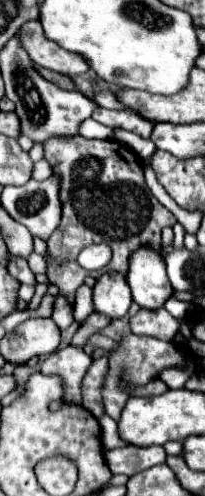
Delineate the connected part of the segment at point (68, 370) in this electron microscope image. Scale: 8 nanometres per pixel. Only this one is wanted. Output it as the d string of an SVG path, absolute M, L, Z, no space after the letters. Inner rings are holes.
M68 345L64 349L58 349L54 353L54 357L46 357L46 361L42 363L42 371L50 373L50 375L52 373L60 375L64 379L66 401L80 405L82 403L80 383L82 383L82 375L90 367L90 363L92 363L92 357L88 357L82 347Z

